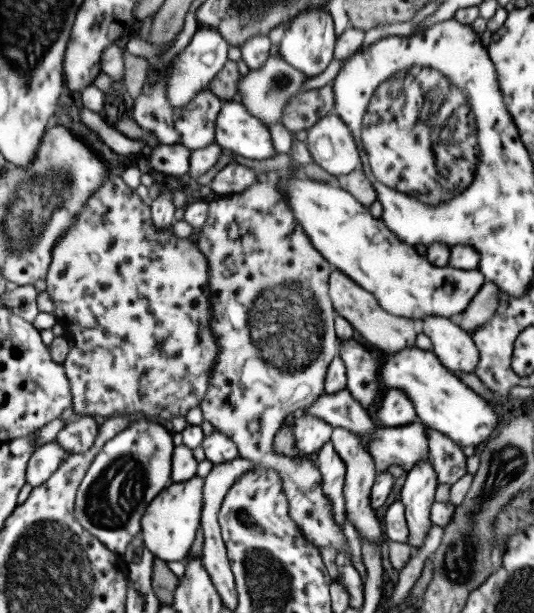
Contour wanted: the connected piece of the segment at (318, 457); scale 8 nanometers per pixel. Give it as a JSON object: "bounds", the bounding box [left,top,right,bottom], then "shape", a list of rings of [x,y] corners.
{"bounds":[313,442,347,528],"shape":[[[326,442],[320,450],[313,455],[315,465],[322,475],[324,498],[330,500],[333,519],[343,528],[347,518],[343,484],[345,481],[346,467],[344,461],[330,442]]]}

